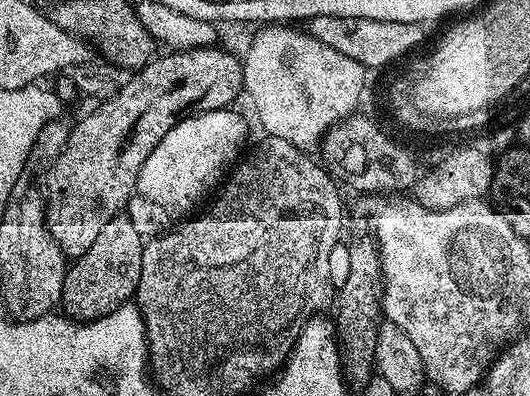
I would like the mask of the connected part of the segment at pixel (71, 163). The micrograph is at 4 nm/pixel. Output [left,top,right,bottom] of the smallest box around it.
[46,45,244,257]

